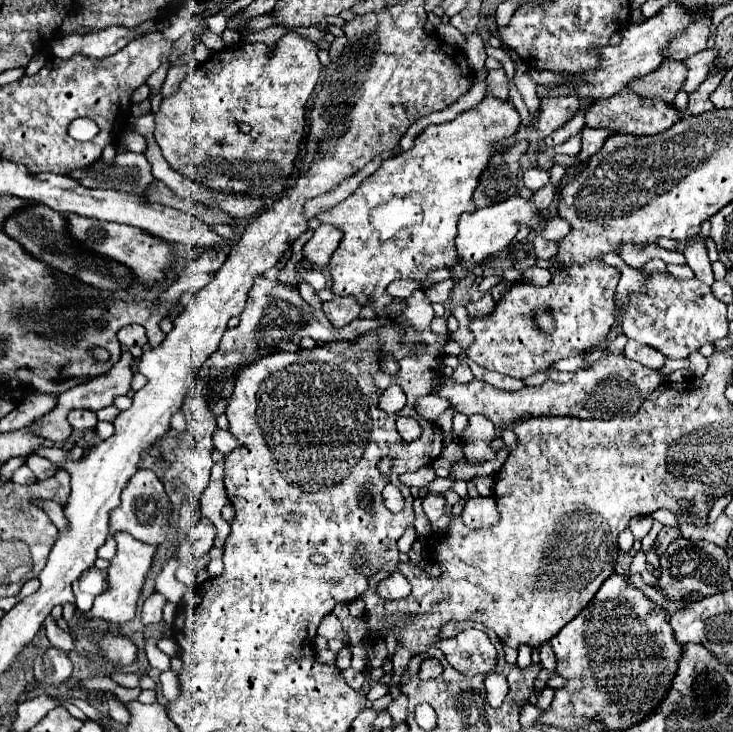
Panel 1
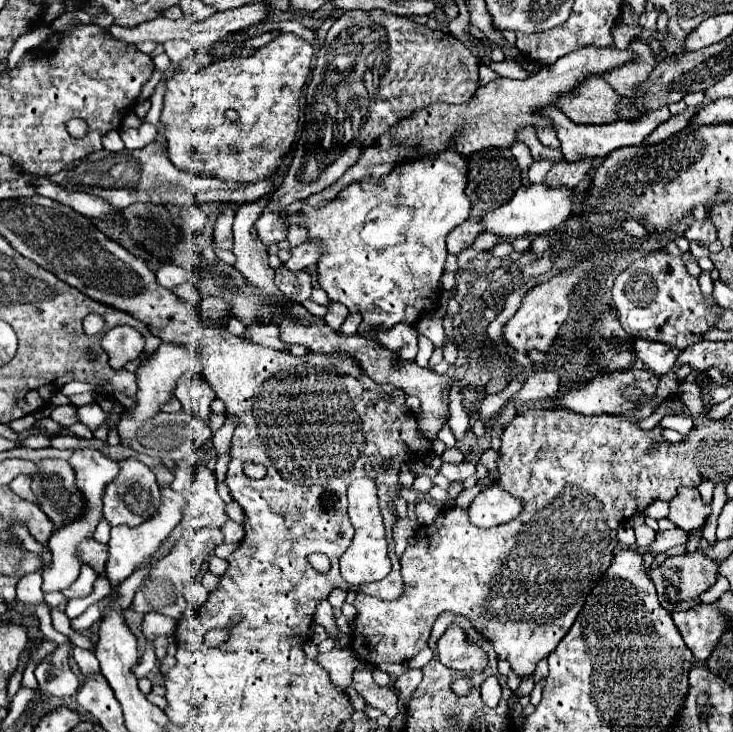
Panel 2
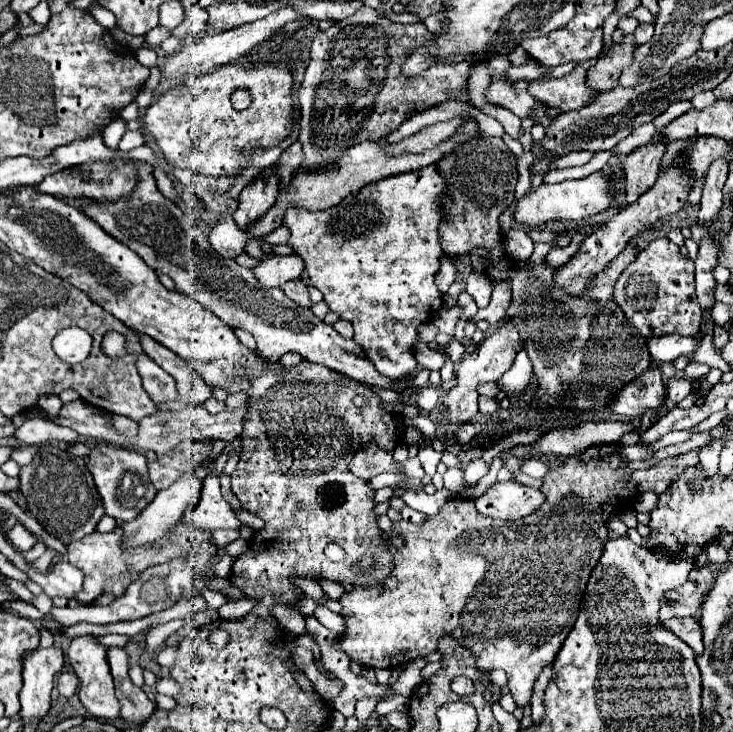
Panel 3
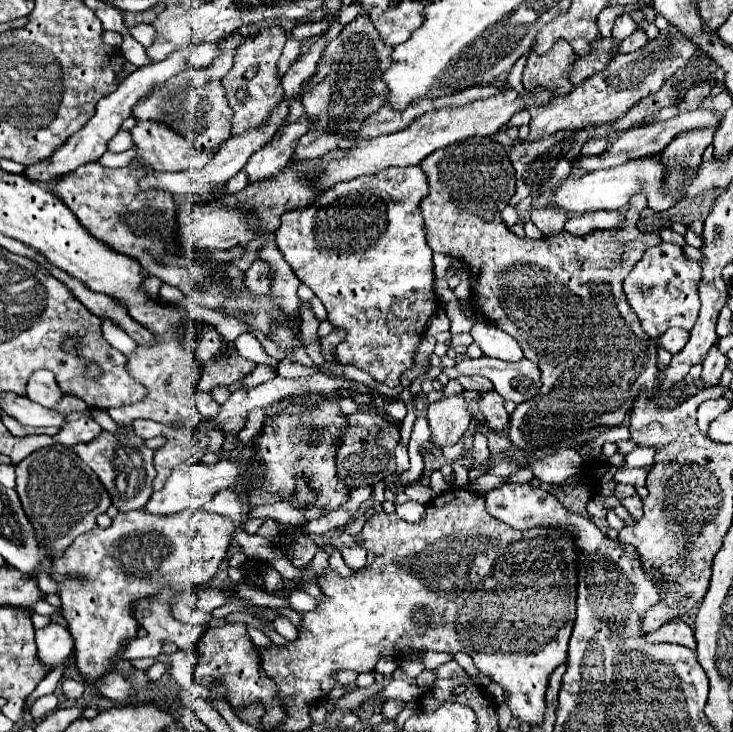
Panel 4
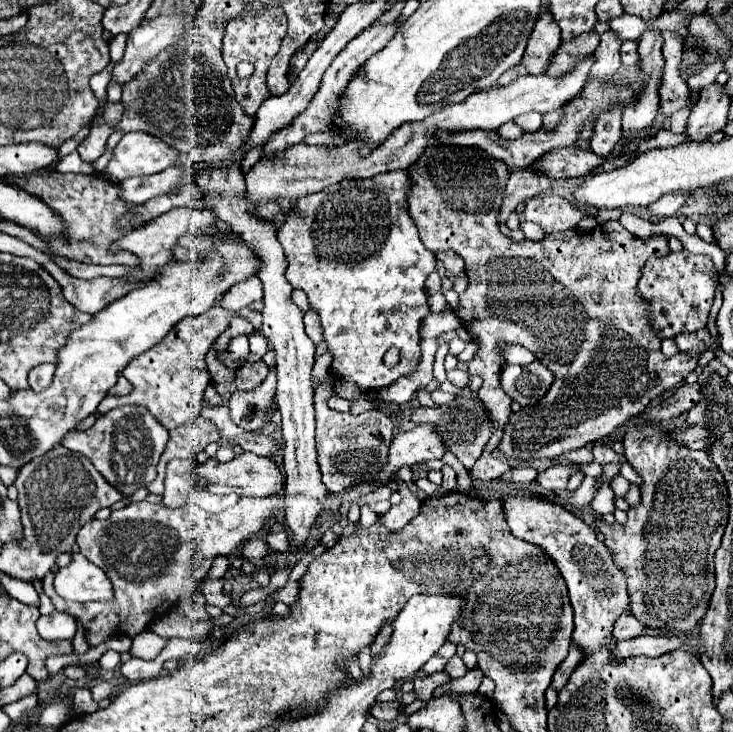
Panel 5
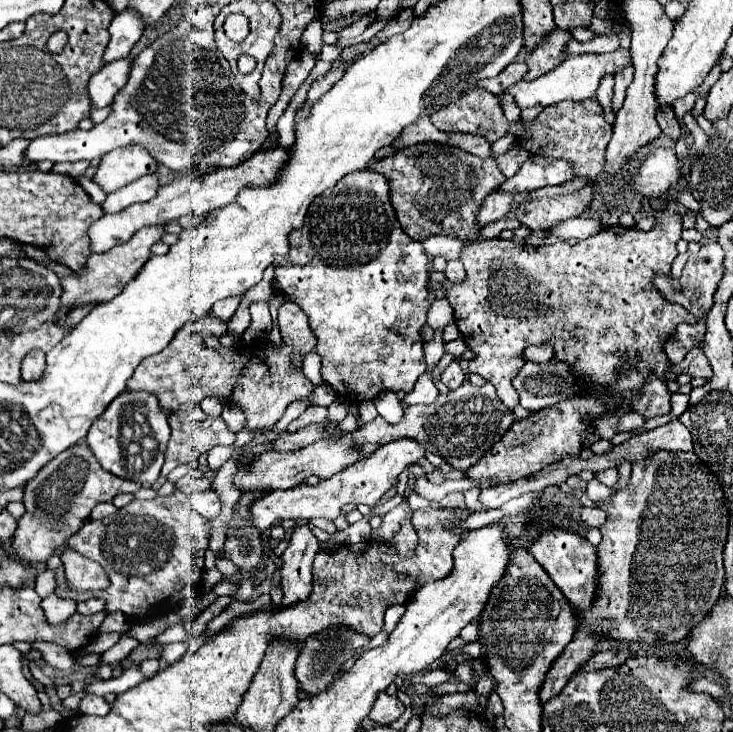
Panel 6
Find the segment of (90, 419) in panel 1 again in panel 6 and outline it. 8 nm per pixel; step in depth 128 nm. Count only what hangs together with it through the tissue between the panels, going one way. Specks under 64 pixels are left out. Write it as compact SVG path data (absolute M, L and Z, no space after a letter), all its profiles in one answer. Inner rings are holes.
M34 350L28 356L24 356L22 360L22 380L36 380L40 378L42 370L44 370L44 352L42 350Z

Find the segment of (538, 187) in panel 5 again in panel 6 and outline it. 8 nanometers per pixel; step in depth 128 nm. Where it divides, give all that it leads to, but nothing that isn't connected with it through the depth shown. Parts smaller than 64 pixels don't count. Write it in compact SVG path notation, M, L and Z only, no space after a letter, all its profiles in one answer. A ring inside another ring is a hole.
M492 192L492 194L488 194L484 204L480 206L480 212L476 214L476 220L482 226L490 224L490 222L496 222L496 220L502 220L510 210L512 200L514 200L514 194L508 194L508 192Z

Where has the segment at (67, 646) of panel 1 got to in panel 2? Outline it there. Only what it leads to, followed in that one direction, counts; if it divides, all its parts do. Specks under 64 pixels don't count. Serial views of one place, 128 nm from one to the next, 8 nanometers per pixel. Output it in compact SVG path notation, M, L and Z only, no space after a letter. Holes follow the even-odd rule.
M32 572L32 574L26 574L20 578L18 582L18 600L22 600L22 603L28 605L35 605L35 602L43 602L44 596L41 590L43 579L40 572Z

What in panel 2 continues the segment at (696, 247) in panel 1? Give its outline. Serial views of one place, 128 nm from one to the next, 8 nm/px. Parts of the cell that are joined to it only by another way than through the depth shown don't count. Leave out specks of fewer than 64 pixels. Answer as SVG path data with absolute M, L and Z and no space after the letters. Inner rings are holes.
M708 202L706 204L706 220L704 222L698 222L698 220L694 220L690 226L688 226L688 230L684 232L684 236L690 240L690 242L704 242L704 244L708 244L708 242L714 242L716 240L716 228L714 228L714 224L712 224L712 220L710 220L710 210L712 210L712 202ZM702 272L700 278L700 290L704 292L704 296L708 296L708 304L716 304L716 300L712 300L712 280L710 280L710 272Z

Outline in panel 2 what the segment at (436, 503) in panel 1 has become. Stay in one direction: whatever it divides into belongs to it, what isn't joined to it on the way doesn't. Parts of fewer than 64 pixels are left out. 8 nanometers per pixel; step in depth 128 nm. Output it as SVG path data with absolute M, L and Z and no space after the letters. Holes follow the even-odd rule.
M420 500L418 504L416 504L416 522L420 524L420 526L426 526L426 524L432 524L434 522L434 518L438 516L438 508L434 508L434 506L430 506L428 502L424 502L424 500Z

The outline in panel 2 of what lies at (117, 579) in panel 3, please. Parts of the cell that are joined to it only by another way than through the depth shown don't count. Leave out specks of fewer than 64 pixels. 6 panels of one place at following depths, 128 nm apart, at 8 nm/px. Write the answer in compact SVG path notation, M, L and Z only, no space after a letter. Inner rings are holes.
M88 538L88 540L82 540L82 544L78 546L78 552L80 552L80 560L84 560L84 564L88 564L90 568L94 568L94 572L104 572L106 568L106 562L108 562L108 546L94 540L94 538Z

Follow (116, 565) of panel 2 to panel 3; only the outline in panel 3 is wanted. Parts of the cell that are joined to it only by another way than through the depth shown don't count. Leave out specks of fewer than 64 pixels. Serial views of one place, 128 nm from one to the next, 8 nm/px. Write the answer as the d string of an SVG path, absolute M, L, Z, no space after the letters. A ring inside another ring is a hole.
M194 472L182 474L170 488L160 490L156 494L156 498L152 500L152 504L148 504L148 508L144 508L144 512L140 512L140 516L136 516L136 520L120 522L120 526L124 528L124 546L140 546L140 544L154 542L156 538L164 536L168 532L168 528L172 528L176 522L180 522L184 518L184 514L200 502L200 490L202 490L202 480L196 478Z

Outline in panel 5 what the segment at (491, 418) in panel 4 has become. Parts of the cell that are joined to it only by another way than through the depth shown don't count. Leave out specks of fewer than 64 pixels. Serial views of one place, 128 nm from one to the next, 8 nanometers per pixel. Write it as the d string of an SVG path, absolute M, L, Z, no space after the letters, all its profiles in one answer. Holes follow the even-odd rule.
M440 144L440 148L428 148L428 152L424 152L424 156L420 156L420 160L416 160L416 164L412 164L406 172L412 180L408 212L420 232L422 244L428 250L454 250L466 262L468 288L458 296L458 318L472 336L472 342L478 344L474 358L468 362L468 374L484 378L484 386L478 390L478 396L488 408L494 426L502 428L510 418L504 428L504 436L502 432L492 434L486 448L488 452L496 448L508 458L536 460L556 458L578 450L590 442L610 436L630 416L646 410L648 404L660 398L666 390L678 388L684 378L696 370L698 354L676 354L666 358L660 352L662 340L656 332L652 332L652 324L648 324L646 318L648 304L644 304L636 292L646 260L652 254L666 254L668 240L664 234L638 238L618 220L610 220L598 224L586 234L568 230L550 234L542 242L516 244L498 230L502 190L506 188L510 176L504 162L490 158L478 148ZM506 344L528 346L528 350L536 352L538 360L556 376L556 382L536 406L522 408L514 414L512 398L500 388L500 368L506 364L502 346Z

